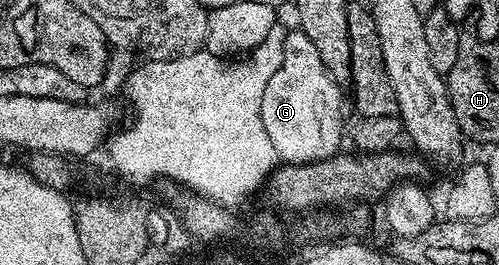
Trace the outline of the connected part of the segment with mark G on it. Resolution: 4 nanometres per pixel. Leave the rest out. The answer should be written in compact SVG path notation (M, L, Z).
M299 30L288 33L283 64L263 93L262 120L280 159L287 164L310 164L338 155L341 144L342 85L331 78L319 50Z

